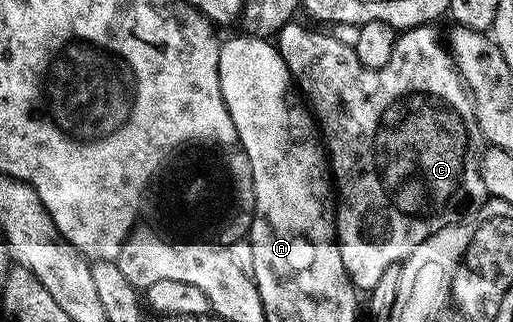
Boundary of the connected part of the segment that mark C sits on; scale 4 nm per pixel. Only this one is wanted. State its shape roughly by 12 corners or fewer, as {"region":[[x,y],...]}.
{"region":[[299,21],[277,46],[325,144],[352,285],[487,190],[438,26],[385,65]]}

